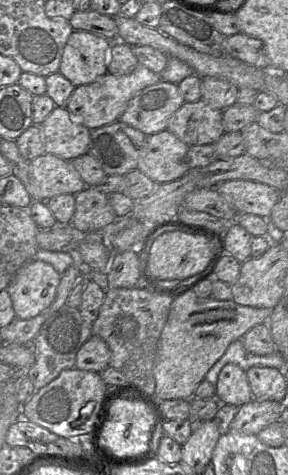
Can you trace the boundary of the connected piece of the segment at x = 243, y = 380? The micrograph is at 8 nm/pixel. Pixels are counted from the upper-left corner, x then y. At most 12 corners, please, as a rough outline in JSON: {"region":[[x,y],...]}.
{"region":[[226,364],[216,398],[240,407],[252,399],[246,372]]}

